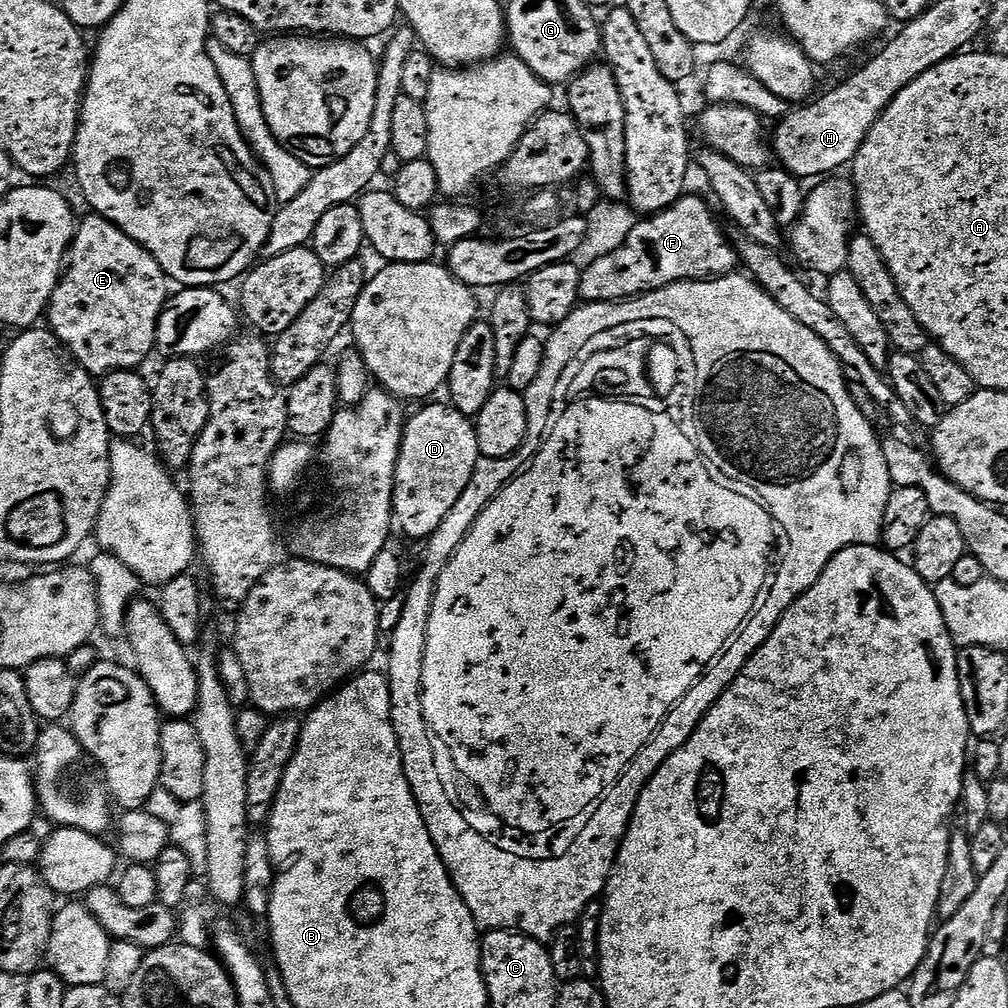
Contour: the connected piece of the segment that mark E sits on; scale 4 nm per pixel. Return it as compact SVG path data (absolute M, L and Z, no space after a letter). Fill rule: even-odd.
M88 214L77 228L75 225L66 267L48 302L46 324L68 349L72 359L94 378L103 378L114 371L133 371L139 369L139 364L157 347L159 316L170 299L168 287L170 281L162 266L158 266L156 259L141 244L134 242L134 238L130 238L106 217Z

